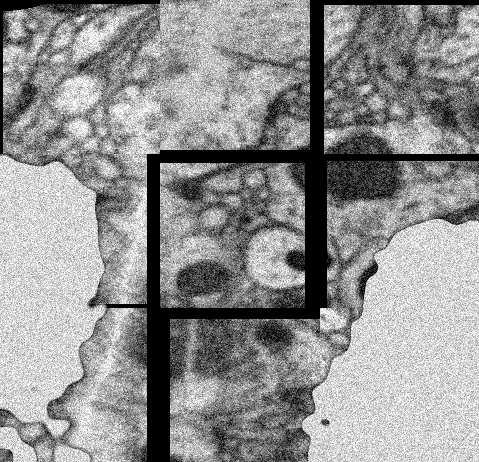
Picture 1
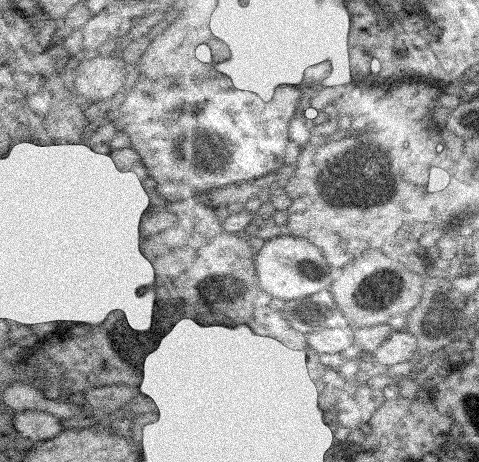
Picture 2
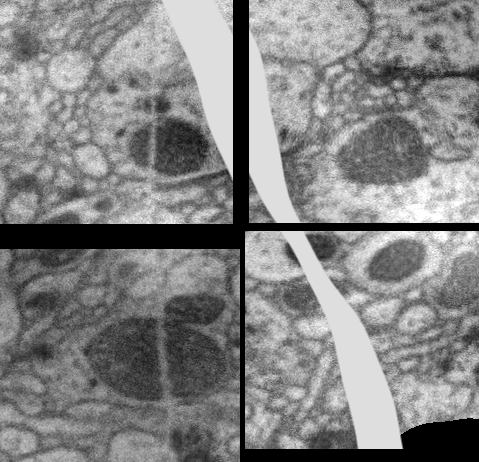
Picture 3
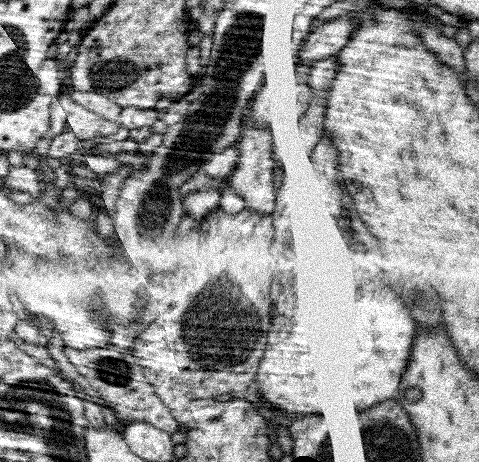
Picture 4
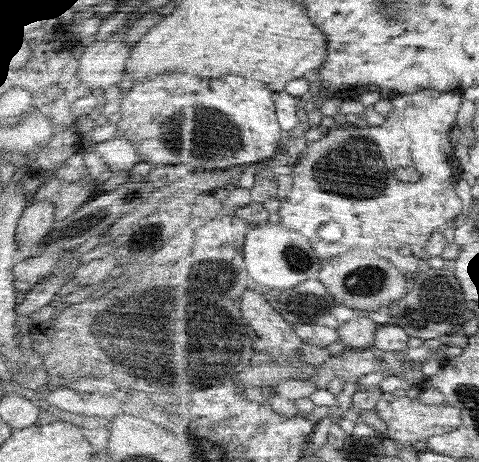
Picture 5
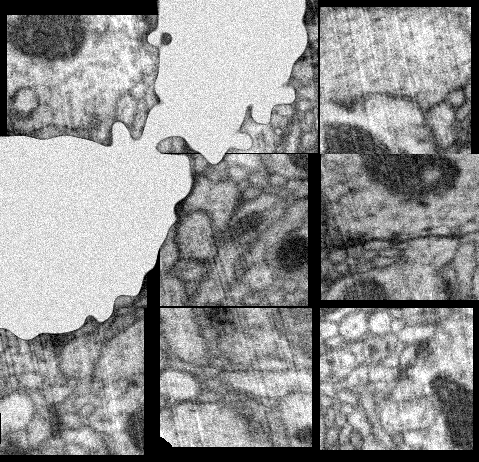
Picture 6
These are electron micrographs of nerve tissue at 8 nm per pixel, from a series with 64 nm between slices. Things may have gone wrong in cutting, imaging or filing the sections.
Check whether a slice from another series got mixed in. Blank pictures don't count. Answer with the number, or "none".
4

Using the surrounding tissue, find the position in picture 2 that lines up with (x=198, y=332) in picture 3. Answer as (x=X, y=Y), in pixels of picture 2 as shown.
(x=225, y=313)

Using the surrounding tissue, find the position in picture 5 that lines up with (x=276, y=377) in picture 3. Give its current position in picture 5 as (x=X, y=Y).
(x=292, y=385)

